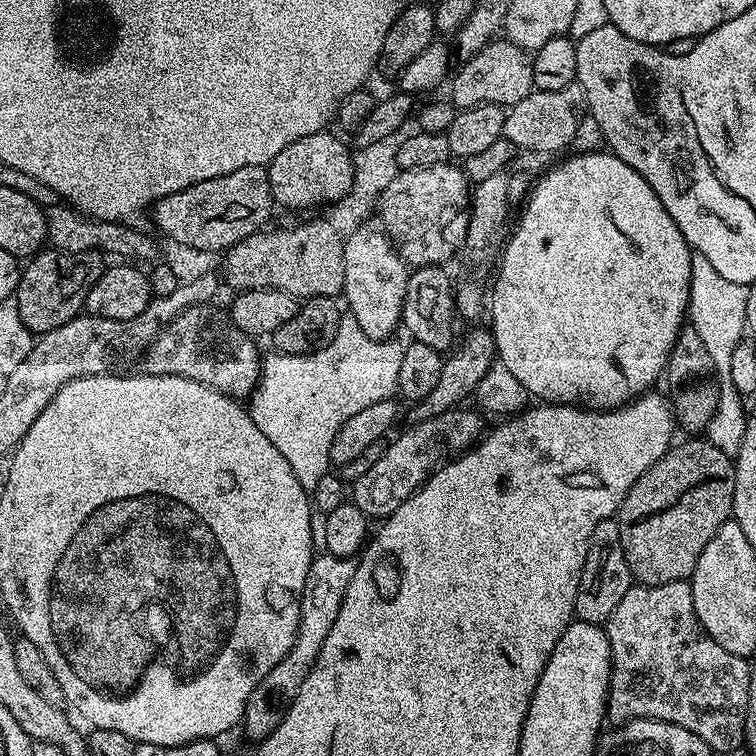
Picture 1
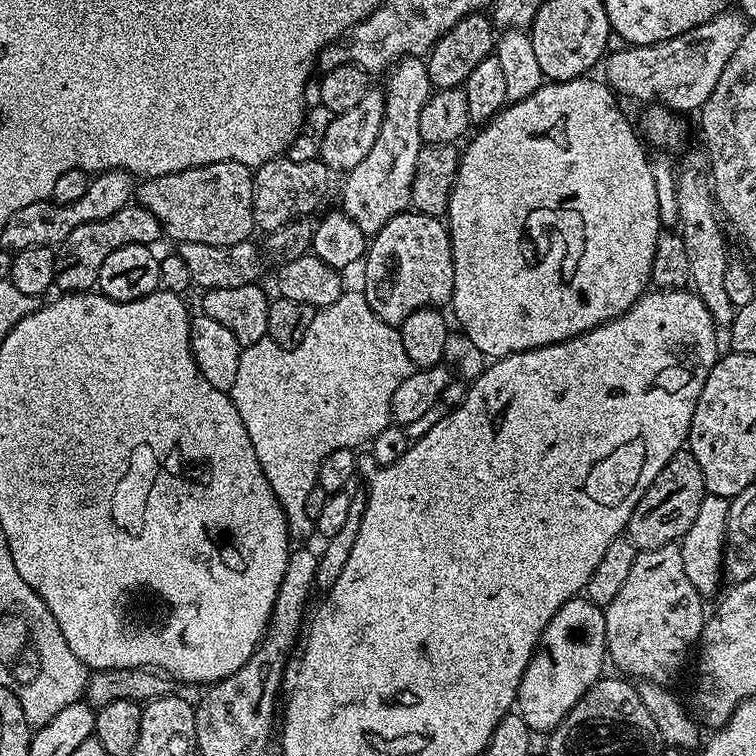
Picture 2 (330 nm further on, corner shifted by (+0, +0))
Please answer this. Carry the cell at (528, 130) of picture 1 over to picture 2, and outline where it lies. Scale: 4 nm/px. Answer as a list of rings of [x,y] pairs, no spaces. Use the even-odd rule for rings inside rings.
[[[725,10],[720,12],[714,18],[710,18],[706,22],[702,22],[702,26],[694,26],[690,30],[686,30],[686,34],[678,34],[678,38],[666,38],[662,42],[654,42],[653,44],[638,44],[635,46],[620,46],[620,49],[609,51],[606,59],[603,61],[604,68],[603,79],[609,88],[621,97],[633,96],[636,100],[648,100],[644,102],[655,102],[657,105],[672,109],[677,114],[695,113],[706,102],[706,98],[710,98],[710,94],[714,94],[714,86],[718,86],[718,78],[722,78],[722,70],[726,70],[726,62],[730,62],[730,54],[734,54],[734,50],[738,50],[738,42],[742,42],[742,38],[748,32],[750,27],[749,21],[745,19],[739,11]]]

